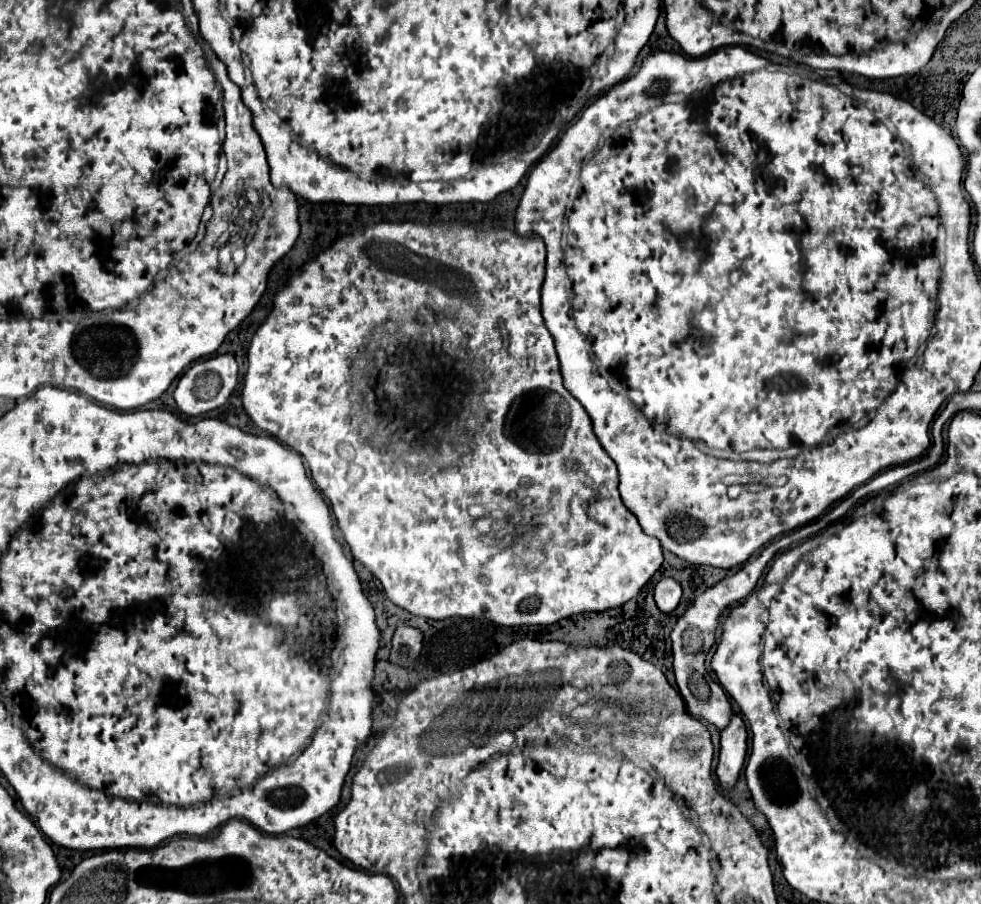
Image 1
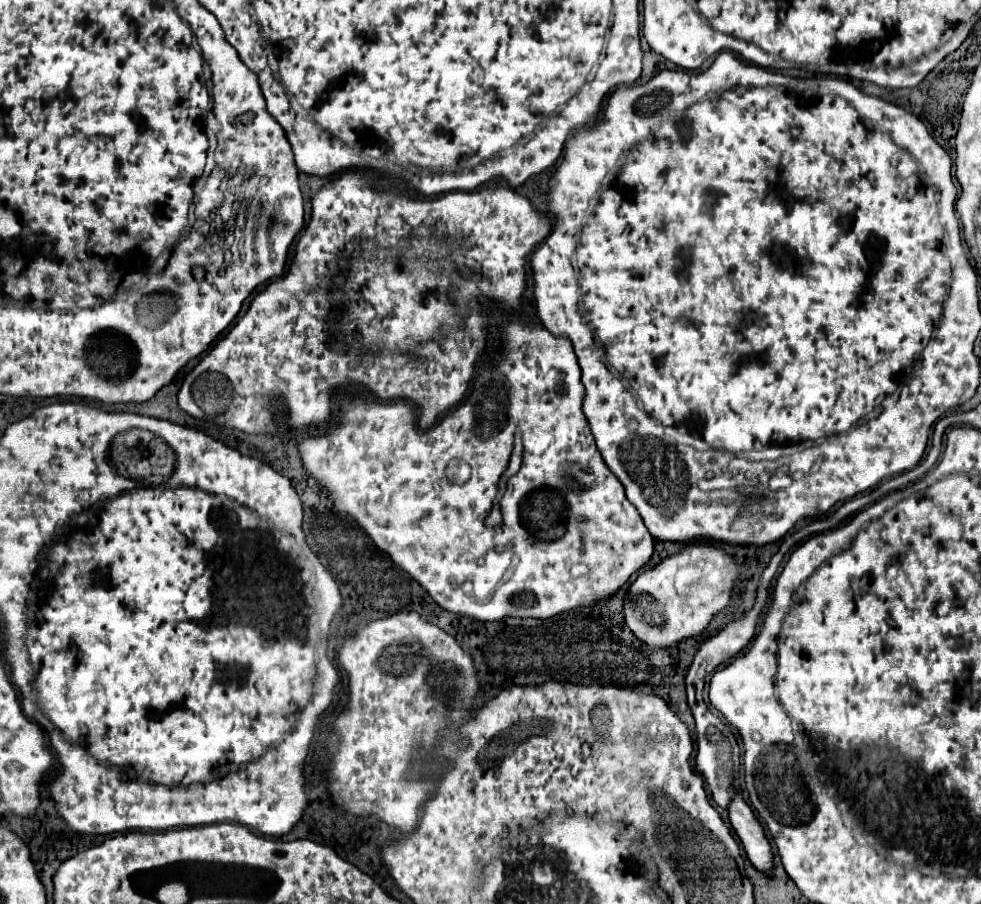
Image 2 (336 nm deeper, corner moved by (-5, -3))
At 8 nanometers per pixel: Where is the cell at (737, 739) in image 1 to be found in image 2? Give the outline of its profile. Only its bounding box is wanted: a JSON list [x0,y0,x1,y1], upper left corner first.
[728,793,772,873]

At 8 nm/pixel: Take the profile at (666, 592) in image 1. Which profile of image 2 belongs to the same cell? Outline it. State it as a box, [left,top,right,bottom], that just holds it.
[624,541,736,647]

